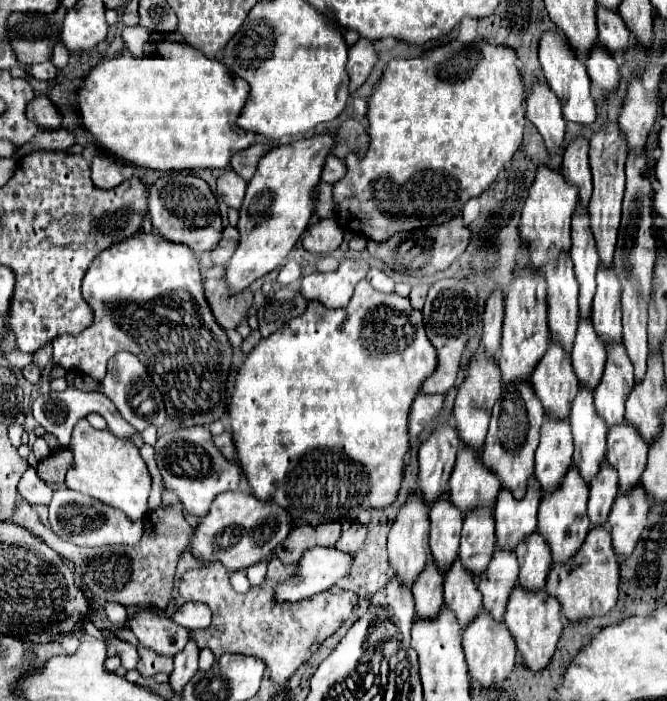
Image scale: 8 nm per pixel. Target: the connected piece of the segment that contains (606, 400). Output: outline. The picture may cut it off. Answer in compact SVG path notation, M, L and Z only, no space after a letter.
M611 343L607 351L607 363L599 385L595 387L597 413L607 421L607 427L623 419L625 399L633 389L633 363L625 349L625 343Z

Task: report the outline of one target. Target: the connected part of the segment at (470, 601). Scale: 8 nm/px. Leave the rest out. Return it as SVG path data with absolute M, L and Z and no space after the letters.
M457 559L445 573L445 605L455 611L461 627L469 625L481 611L481 593L477 589L477 577L469 573Z

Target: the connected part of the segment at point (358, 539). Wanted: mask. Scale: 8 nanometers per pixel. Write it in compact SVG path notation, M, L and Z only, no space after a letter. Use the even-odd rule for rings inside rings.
M351 525L347 531L341 533L341 537L335 543L335 549L343 551L343 553L355 555L361 549L361 545L363 545L365 535L367 535L367 527L363 527L363 525Z

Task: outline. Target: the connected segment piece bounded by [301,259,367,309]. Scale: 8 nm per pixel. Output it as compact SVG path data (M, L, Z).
M347 259L341 263L341 267L335 273L313 273L303 277L301 291L311 301L319 301L321 305L327 305L329 309L337 309L349 303L353 287L365 275L367 275L365 261Z

